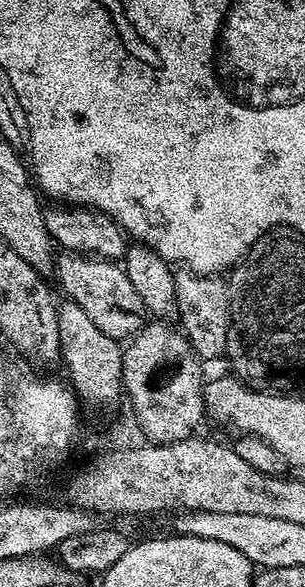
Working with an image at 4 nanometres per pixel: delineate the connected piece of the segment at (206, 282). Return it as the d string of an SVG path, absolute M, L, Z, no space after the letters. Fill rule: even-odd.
M181 270L174 275L179 324L185 327L185 336L192 350L201 360L222 359L227 350L227 330L231 326L229 286L220 275L198 274Z

